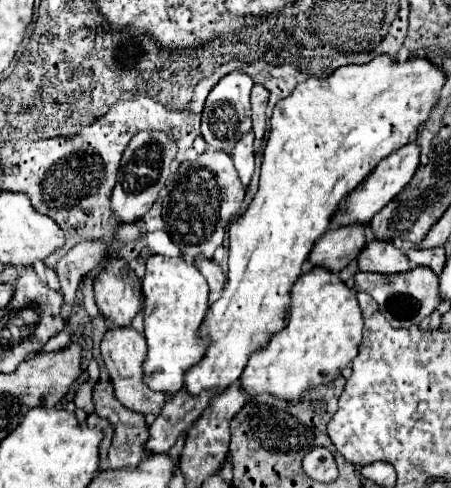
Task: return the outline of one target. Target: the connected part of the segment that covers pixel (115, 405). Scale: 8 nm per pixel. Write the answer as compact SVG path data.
M102 377L96 381L94 385L94 405L96 405L96 413L104 419L108 419L114 425L114 437L112 437L112 445L108 449L108 459L110 459L110 467L122 467L122 465L138 465L142 459L150 457L152 453L146 449L146 441L148 441L148 427L144 421L144 415L138 415L136 411L130 411L126 407L122 407L122 403L118 403L118 399L114 397L114 387L110 383L110 379Z

